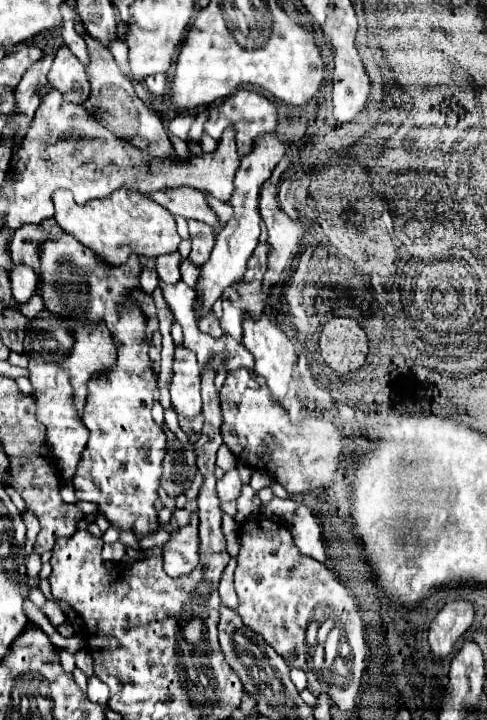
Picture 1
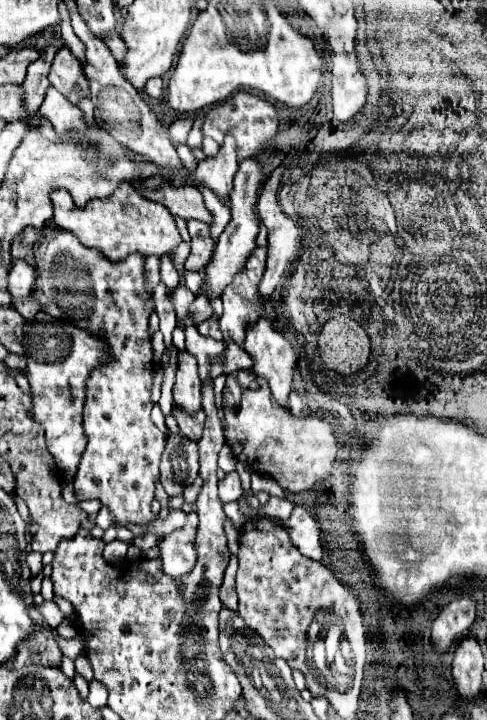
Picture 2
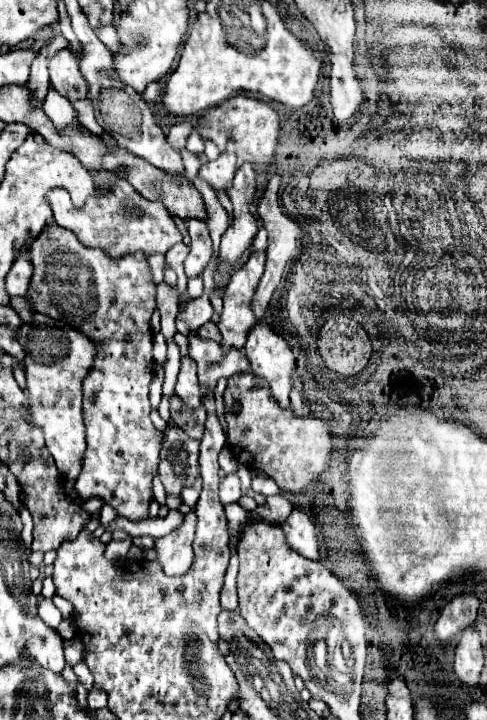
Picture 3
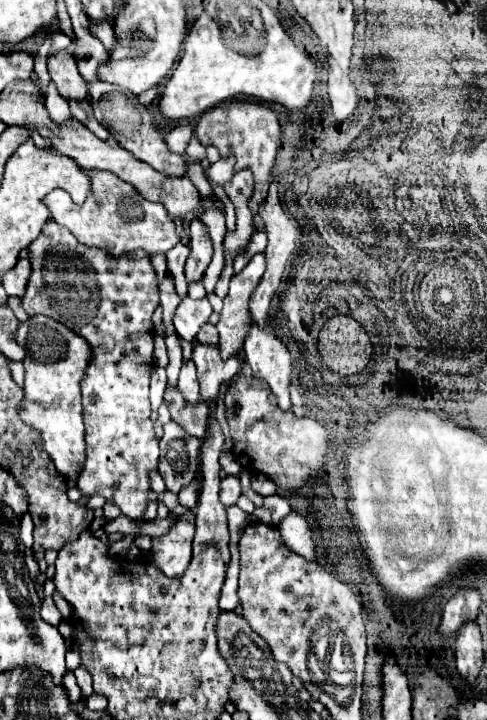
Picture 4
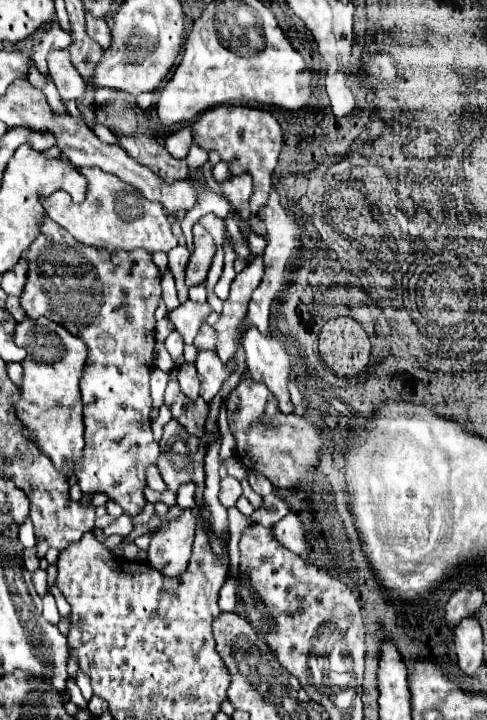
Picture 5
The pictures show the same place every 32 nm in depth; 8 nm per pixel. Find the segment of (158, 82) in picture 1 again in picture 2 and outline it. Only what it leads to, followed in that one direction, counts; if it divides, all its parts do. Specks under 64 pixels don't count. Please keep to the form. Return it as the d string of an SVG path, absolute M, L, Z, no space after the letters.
M162 76L150 78L146 82L146 94L148 94L148 98L162 98L164 96L164 78Z

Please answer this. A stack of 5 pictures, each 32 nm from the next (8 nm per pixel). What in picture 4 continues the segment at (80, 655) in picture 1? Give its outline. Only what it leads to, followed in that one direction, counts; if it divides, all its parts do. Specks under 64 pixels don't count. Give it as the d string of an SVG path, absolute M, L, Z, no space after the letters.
M79 666L74 671L74 674L77 679L77 684L82 691L82 694L84 697L88 698L93 692L91 675L82 666Z

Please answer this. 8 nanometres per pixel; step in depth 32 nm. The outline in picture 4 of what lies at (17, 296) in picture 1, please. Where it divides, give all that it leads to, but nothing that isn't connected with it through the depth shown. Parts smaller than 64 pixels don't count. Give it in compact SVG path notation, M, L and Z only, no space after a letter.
M26 254L20 256L20 260L16 262L16 266L4 276L4 290L8 296L24 296L26 286L28 286L28 278L30 278L30 260Z

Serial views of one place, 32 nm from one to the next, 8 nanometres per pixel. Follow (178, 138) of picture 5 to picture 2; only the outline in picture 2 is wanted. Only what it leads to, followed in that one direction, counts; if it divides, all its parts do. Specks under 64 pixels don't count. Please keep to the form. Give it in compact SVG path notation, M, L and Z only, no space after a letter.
M180 118L180 120L172 122L170 128L168 128L168 132L170 132L170 140L172 140L174 144L186 142L190 128L192 128L192 118Z

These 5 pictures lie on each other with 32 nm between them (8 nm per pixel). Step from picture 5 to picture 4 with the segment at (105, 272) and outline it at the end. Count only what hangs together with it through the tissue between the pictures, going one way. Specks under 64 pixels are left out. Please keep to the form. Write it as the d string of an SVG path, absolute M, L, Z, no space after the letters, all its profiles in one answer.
M48 222L44 226L40 238L30 244L28 254L30 254L30 264L34 264L34 268L32 268L32 278L28 282L28 290L22 296L24 310L30 316L44 314L44 316L50 316L50 318L66 324L70 330L74 330L76 334L86 338L88 344L92 346L92 362L90 362L90 366L86 370L86 376L82 380L82 404L84 404L84 424L86 424L86 460L82 464L82 470L80 470L76 486L78 486L78 490L82 494L100 494L100 496L104 496L108 502L118 506L120 512L124 516L128 516L130 520L140 520L144 516L144 512L146 512L146 506L148 506L150 470L154 470L158 466L158 452L160 452L160 448L158 448L160 440L156 438L156 432L154 432L154 426L152 426L152 420L150 420L150 400L148 400L148 384L150 384L150 374L152 374L152 368L154 368L154 358L152 358L152 350L154 350L154 344L152 344L152 338L154 338L152 314L154 314L154 310L158 306L158 282L154 280L154 268L150 264L150 258L142 250L136 250L136 252L130 252L130 254L124 254L124 256L118 256L118 258L108 256L108 252L104 252L104 250L88 248L88 246L80 244L68 230L62 230L62 236L58 238L58 228L54 228L54 222Z

